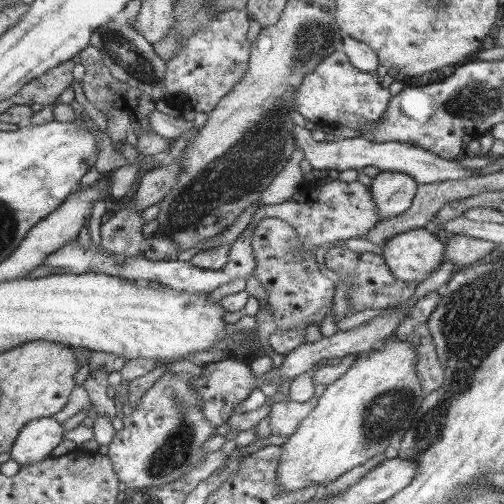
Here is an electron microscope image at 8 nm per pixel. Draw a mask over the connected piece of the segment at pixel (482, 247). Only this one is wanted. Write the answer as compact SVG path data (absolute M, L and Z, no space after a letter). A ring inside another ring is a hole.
M464 234L454 235L448 242L445 261L451 261L456 269L466 268L476 262L484 262L486 254L502 250L494 242L486 242L480 238L472 238Z

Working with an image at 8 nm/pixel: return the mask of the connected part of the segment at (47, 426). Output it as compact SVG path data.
M55 418L30 421L18 435L10 451L11 459L20 467L39 464L51 456L52 450L62 442L63 424Z

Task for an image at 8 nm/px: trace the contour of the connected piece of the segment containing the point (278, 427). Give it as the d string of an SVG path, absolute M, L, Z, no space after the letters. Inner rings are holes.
M315 397L312 398L312 401L306 401L305 403L286 400L285 402L278 401L272 405L267 417L271 434L287 437L293 435L301 422L314 408L313 402L315 402Z

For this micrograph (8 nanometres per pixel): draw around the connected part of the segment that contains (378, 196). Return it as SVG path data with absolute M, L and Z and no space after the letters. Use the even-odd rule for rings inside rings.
M381 171L369 187L380 219L398 217L413 206L418 184L410 174Z

